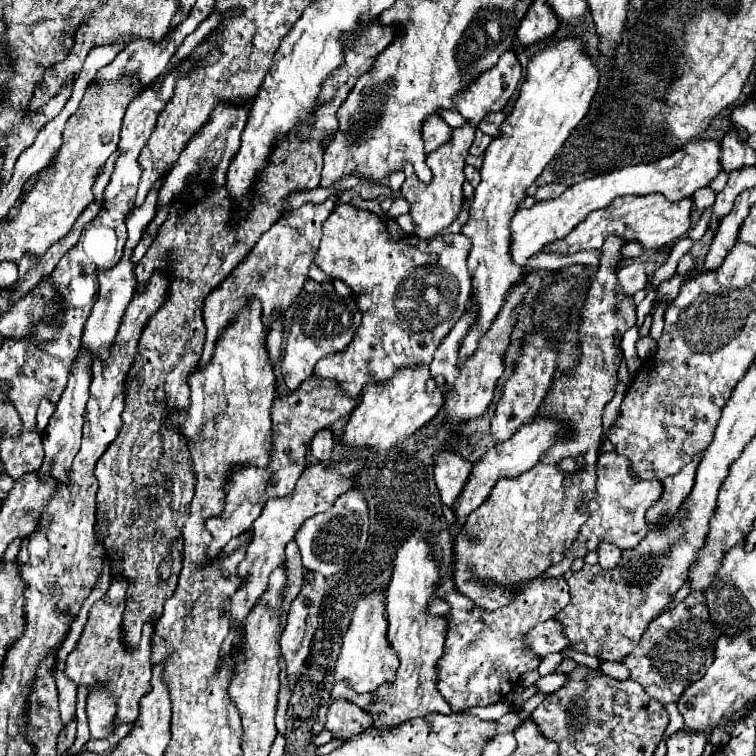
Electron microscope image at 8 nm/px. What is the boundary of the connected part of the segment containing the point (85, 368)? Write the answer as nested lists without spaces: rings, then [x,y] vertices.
[[[80,354],[78,360],[76,360],[76,366],[72,368],[68,386],[66,386],[64,394],[60,396],[60,402],[56,406],[56,412],[52,414],[50,424],[46,426],[46,430],[42,434],[42,444],[44,444],[44,450],[46,450],[44,466],[46,466],[48,476],[52,476],[56,484],[60,484],[60,480],[68,480],[68,472],[70,472],[72,460],[74,460],[74,456],[76,456],[76,452],[80,448],[84,406],[86,406],[86,400],[90,396],[88,388],[90,388],[90,360],[88,360],[86,354],[84,356]]]

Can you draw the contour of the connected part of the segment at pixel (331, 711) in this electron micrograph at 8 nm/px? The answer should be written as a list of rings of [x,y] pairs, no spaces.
[[[334,700],[328,708],[328,720],[324,724],[326,730],[334,732],[334,738],[346,738],[368,730],[374,724],[374,718],[364,708],[348,702],[348,700]]]

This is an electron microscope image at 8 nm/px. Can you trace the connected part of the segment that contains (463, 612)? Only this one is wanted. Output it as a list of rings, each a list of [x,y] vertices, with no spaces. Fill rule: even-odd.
[[[562,576],[540,578],[540,580],[536,580],[536,584],[522,586],[522,592],[518,592],[518,596],[508,606],[498,608],[494,612],[484,612],[484,610],[476,608],[472,604],[472,600],[468,600],[466,596],[462,596],[458,592],[444,594],[442,598],[452,608],[450,616],[448,616],[448,634],[446,634],[446,640],[450,640],[450,642],[446,644],[444,656],[440,658],[440,664],[436,666],[436,672],[438,672],[436,688],[444,696],[444,700],[452,706],[452,712],[462,712],[464,708],[470,708],[470,706],[494,704],[494,702],[502,700],[512,690],[512,686],[518,682],[518,678],[524,672],[536,670],[540,664],[540,658],[536,654],[532,654],[530,650],[526,650],[524,638],[536,624],[554,618],[570,602],[568,584]]]

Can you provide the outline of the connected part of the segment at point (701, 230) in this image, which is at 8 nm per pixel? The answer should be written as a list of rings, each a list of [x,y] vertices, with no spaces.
[[[712,206],[707,208],[706,211],[702,214],[702,216],[699,219],[700,221],[698,221],[697,225],[694,228],[688,230],[687,236],[691,238],[693,241],[700,240],[700,238],[704,236],[708,228],[711,215]]]

